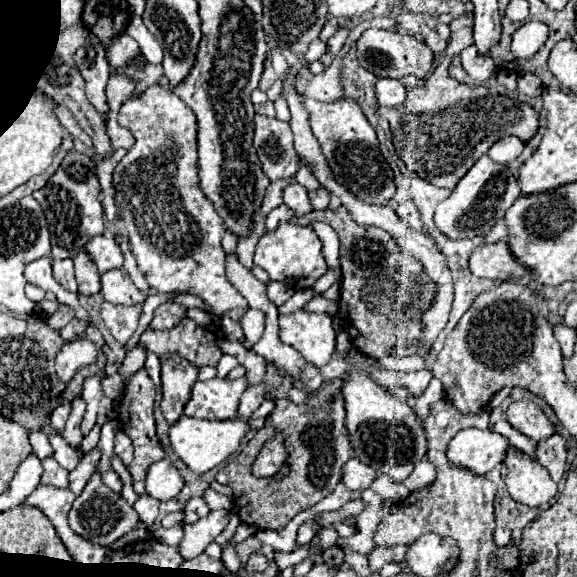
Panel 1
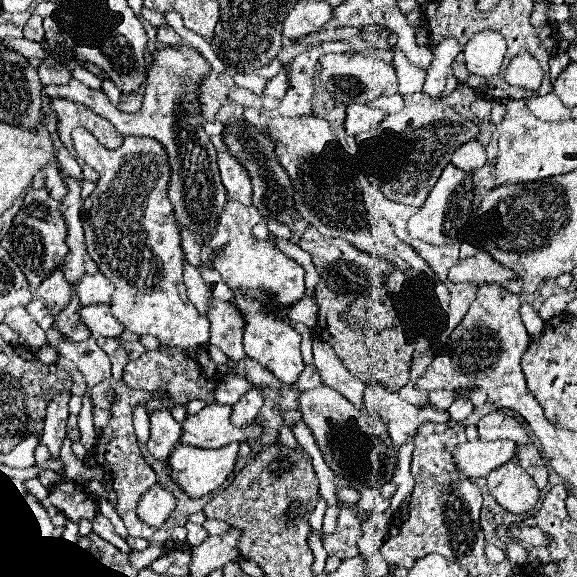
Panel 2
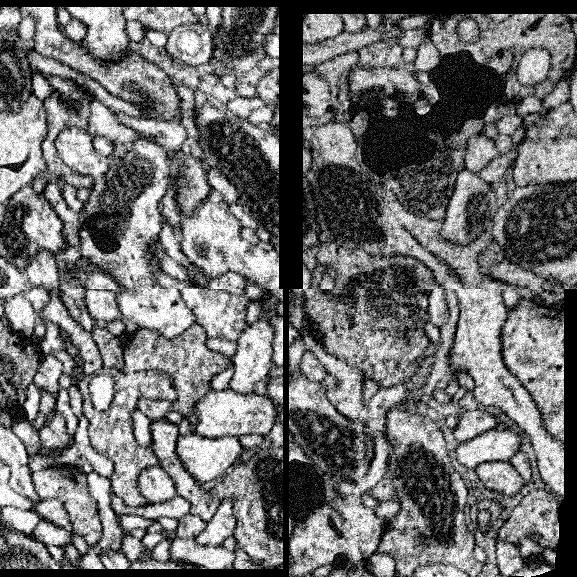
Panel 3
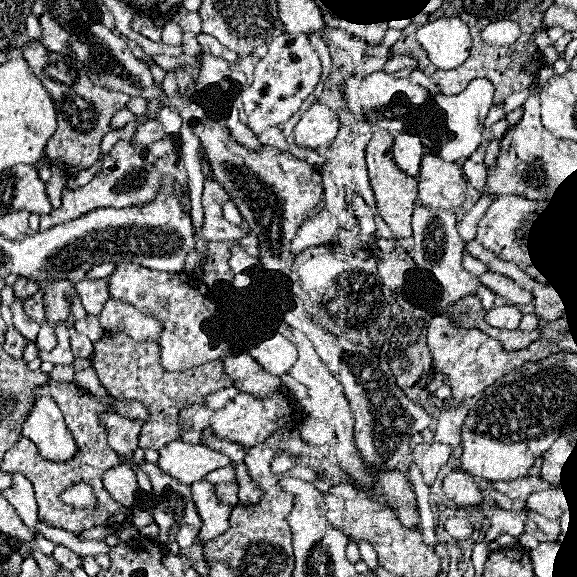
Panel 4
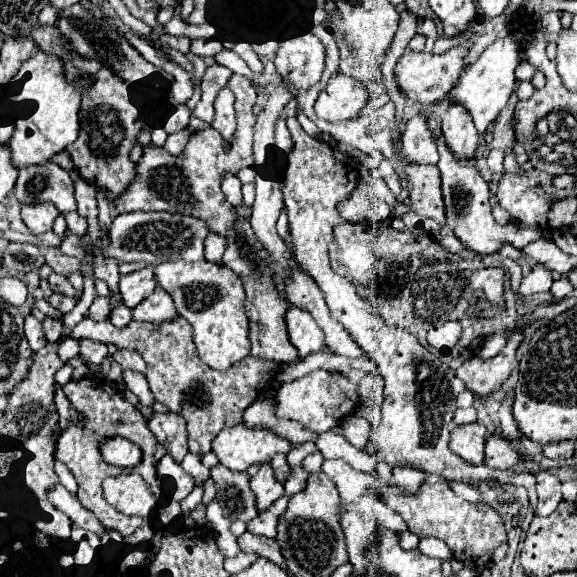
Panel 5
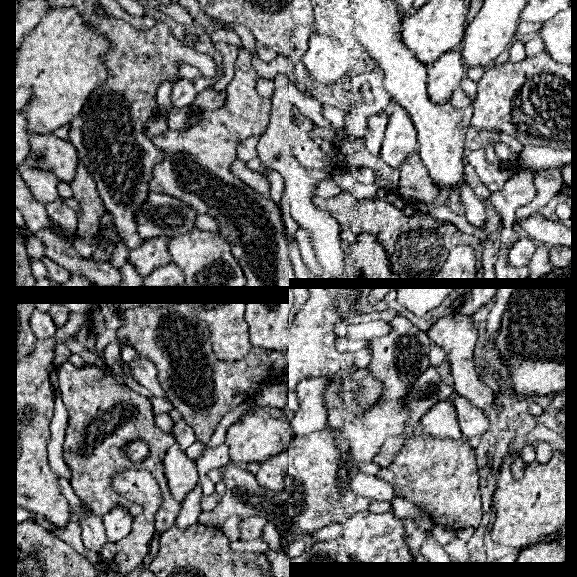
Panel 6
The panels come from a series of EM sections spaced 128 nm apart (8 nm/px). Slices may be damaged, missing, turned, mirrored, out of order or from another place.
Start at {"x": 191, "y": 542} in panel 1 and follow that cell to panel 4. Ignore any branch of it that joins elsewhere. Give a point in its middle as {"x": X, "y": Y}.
{"x": 216, "y": 516}

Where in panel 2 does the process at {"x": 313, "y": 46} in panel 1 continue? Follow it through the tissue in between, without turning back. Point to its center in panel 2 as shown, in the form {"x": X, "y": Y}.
{"x": 253, "y": 82}

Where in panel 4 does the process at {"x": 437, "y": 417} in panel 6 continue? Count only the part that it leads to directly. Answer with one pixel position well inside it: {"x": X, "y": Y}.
{"x": 429, "y": 457}

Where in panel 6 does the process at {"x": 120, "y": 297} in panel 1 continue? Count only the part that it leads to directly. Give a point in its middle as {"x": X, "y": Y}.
{"x": 154, "y": 254}

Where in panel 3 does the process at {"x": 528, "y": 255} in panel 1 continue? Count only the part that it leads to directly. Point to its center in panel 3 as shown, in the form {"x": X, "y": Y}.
{"x": 563, "y": 232}

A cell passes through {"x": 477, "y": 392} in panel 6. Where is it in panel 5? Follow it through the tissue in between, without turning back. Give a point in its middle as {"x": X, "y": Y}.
{"x": 484, "y": 377}

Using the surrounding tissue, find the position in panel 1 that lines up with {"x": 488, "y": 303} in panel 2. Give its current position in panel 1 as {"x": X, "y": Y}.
{"x": 517, "y": 288}

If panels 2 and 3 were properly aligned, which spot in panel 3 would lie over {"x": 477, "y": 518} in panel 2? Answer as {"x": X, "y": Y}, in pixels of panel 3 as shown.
{"x": 463, "y": 518}

